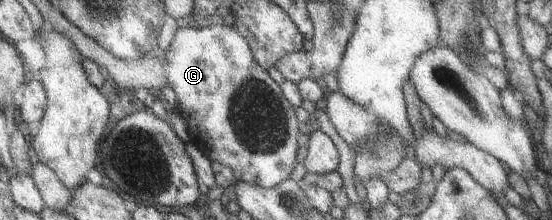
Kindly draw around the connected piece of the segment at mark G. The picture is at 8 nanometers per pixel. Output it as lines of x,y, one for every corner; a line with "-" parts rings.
212,25
211,27
198,27
198,28
180,28
175,32
173,41
166,51
164,74
167,78
168,85
175,91
177,100
179,101
180,114
186,122
188,133
191,136
191,141
195,142
212,162
219,162
222,165
229,167
237,181
244,181
249,185
258,185
263,189
269,189
279,185
289,178
294,167
297,165
296,157
298,146
298,137
300,136
298,130
298,121
296,118
296,109
285,99
281,88
267,70
263,69
254,59
251,50
249,49
248,42
245,36
232,30
229,26

